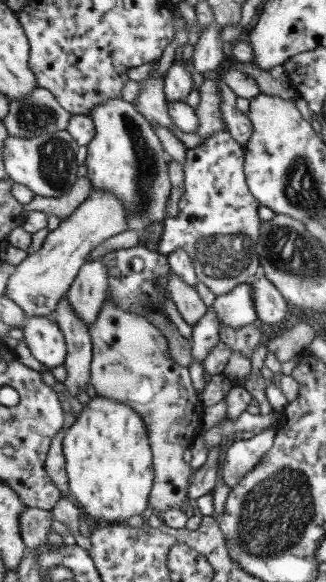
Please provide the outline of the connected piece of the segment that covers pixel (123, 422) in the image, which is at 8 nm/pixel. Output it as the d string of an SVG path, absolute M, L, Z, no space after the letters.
M99 394L89 399L89 403L66 431L64 455L71 493L87 514L105 524L127 523L127 518L141 514L143 510L147 510L147 506L150 506L156 481L152 442L149 439L147 423L132 406Z

